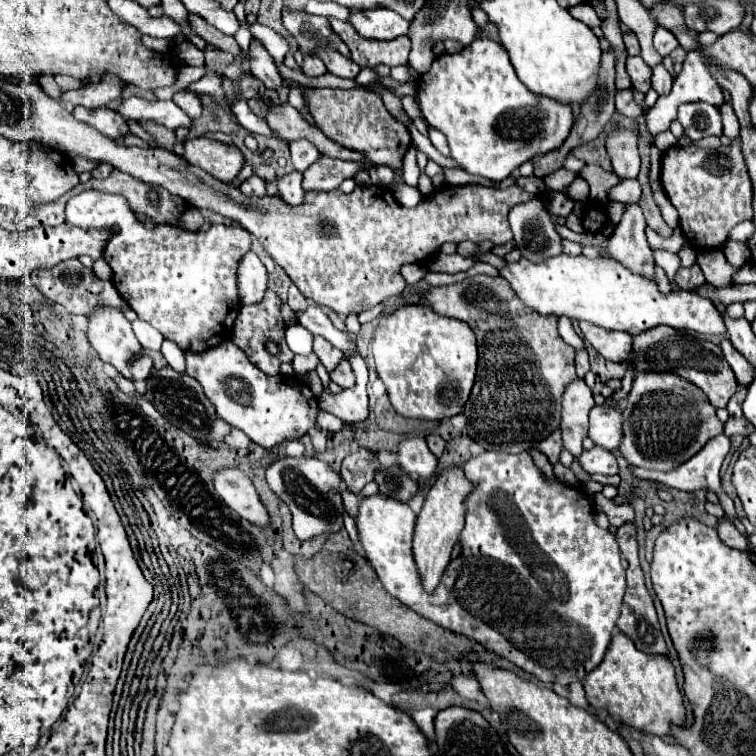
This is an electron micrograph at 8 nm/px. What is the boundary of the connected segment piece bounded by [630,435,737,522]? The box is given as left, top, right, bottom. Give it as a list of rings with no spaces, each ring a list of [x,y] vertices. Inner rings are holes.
[[[717,435],[713,437],[695,457],[691,457],[689,461],[685,461],[679,469],[673,469],[673,471],[667,471],[667,473],[661,473],[657,470],[647,470],[636,466],[630,466],[632,474],[634,476],[651,479],[651,481],[659,481],[661,485],[667,485],[667,487],[675,487],[679,491],[699,491],[699,489],[707,489],[707,491],[713,491],[719,498],[719,502],[723,504],[724,517],[730,522],[733,522],[734,518],[737,518],[737,514],[734,507],[733,500],[722,490],[721,488],[721,463],[725,459],[725,455],[729,453],[731,449],[731,441],[727,435]]]

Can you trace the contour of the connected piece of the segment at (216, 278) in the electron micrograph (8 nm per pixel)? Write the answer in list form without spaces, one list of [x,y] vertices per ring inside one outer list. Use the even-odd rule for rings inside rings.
[[[83,191],[71,197],[65,207],[65,221],[81,229],[111,231],[103,259],[113,269],[113,283],[127,305],[137,313],[137,317],[153,325],[165,339],[175,341],[183,351],[205,351],[207,347],[215,347],[231,337],[231,327],[241,309],[237,297],[237,265],[251,249],[251,235],[243,227],[211,225],[207,233],[191,233],[171,225],[157,225],[155,231],[149,231],[131,211],[125,197],[103,191]]]

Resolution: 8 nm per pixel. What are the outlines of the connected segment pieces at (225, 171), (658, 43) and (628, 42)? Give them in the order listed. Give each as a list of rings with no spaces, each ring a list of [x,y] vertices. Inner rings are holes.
[[[207,137],[189,139],[185,143],[183,157],[203,171],[211,173],[219,181],[233,181],[245,165],[245,157],[237,145],[227,145]]]
[[[659,27],[659,29],[655,31],[653,47],[655,47],[655,51],[657,51],[661,57],[665,57],[665,55],[669,55],[671,51],[675,51],[675,49],[679,47],[679,43],[675,41],[675,35],[673,35],[671,31],[667,31],[665,27]]]
[[[619,21],[619,24],[623,33],[623,42],[625,44],[628,55],[639,56],[641,50],[636,35],[629,31],[627,26],[624,25],[621,21]]]

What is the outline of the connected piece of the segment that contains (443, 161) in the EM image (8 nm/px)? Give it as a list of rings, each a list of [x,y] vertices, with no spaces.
[[[410,121],[409,131],[411,134],[412,142],[415,143],[418,151],[423,152],[429,159],[437,161],[439,165],[447,165],[447,167],[455,167],[455,161],[451,157],[443,157],[441,153],[435,151],[435,147],[432,145],[428,137],[422,135],[415,127],[413,121]]]

